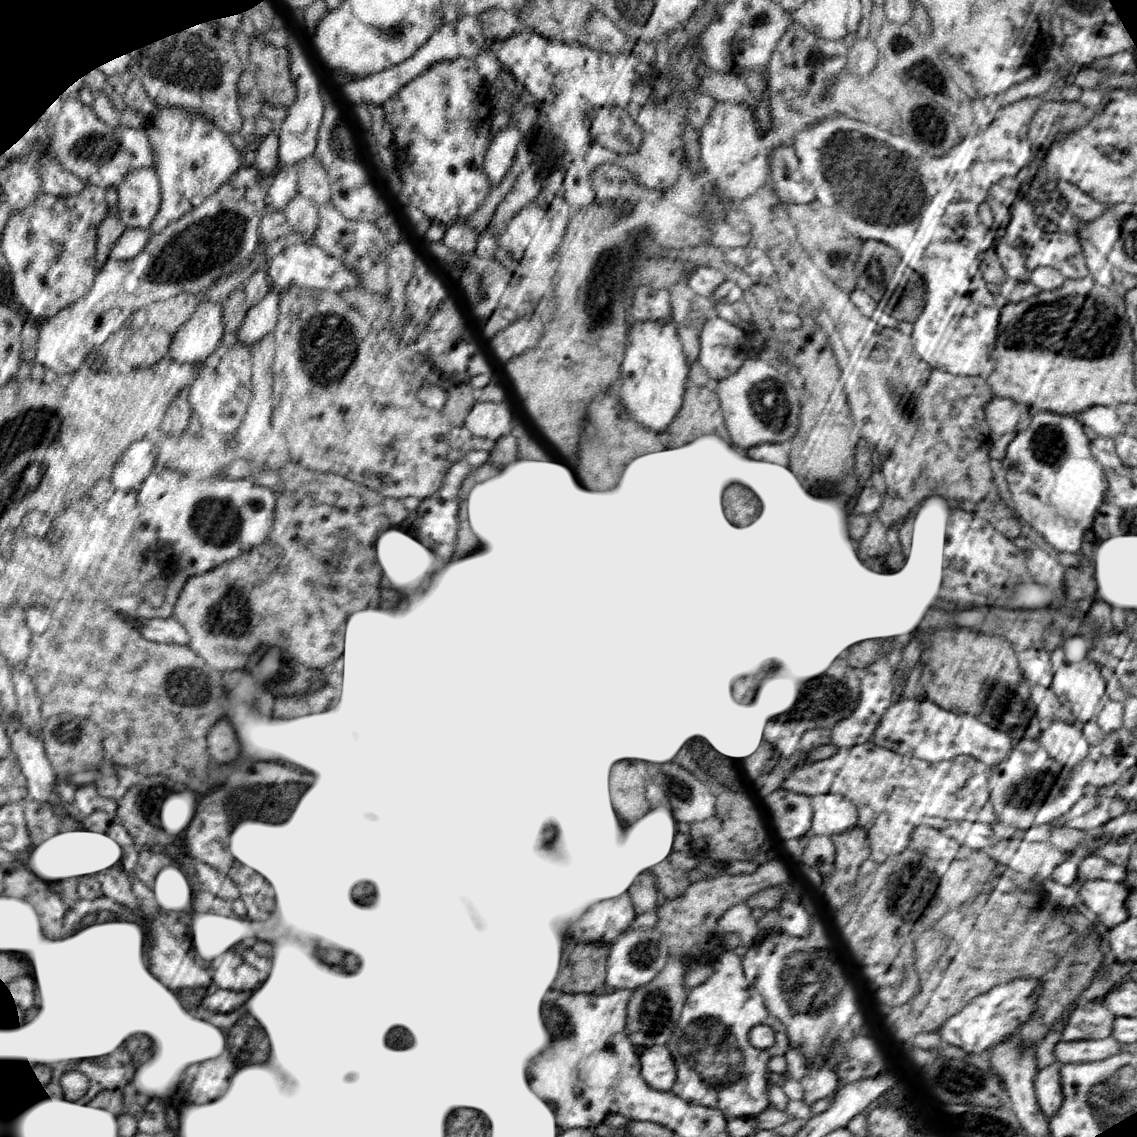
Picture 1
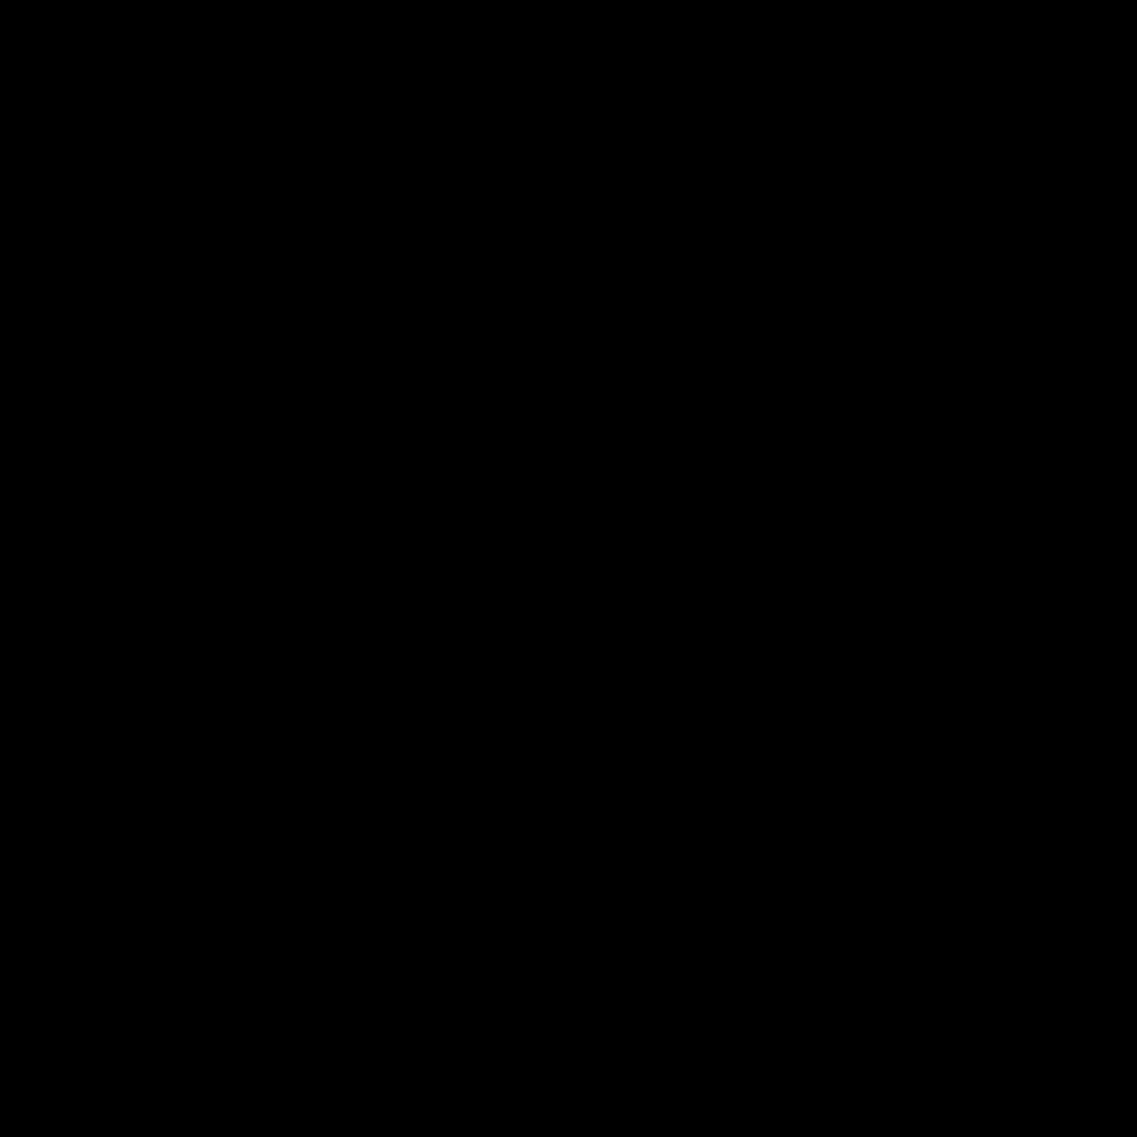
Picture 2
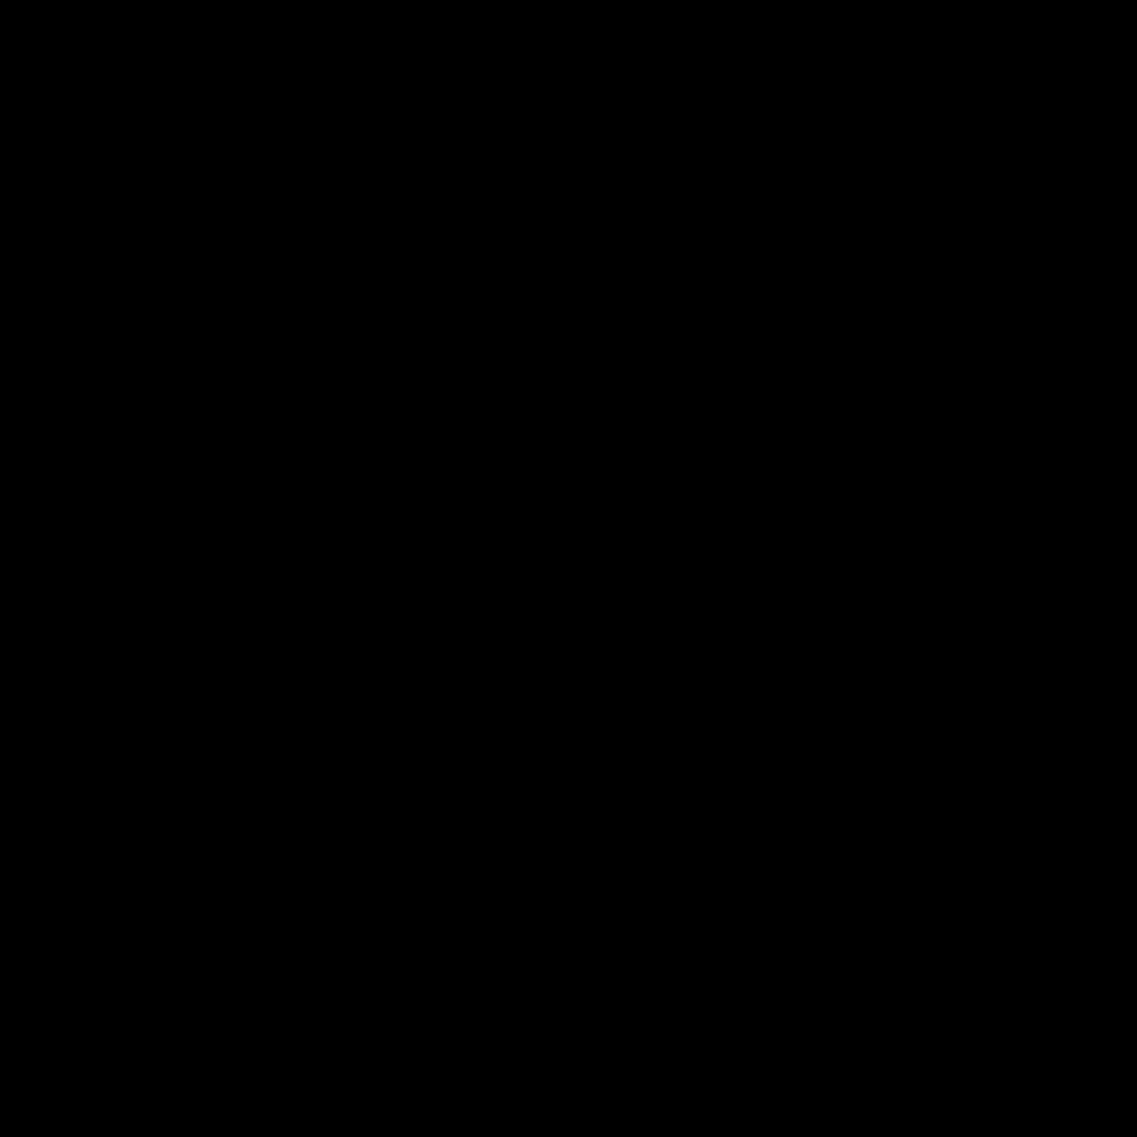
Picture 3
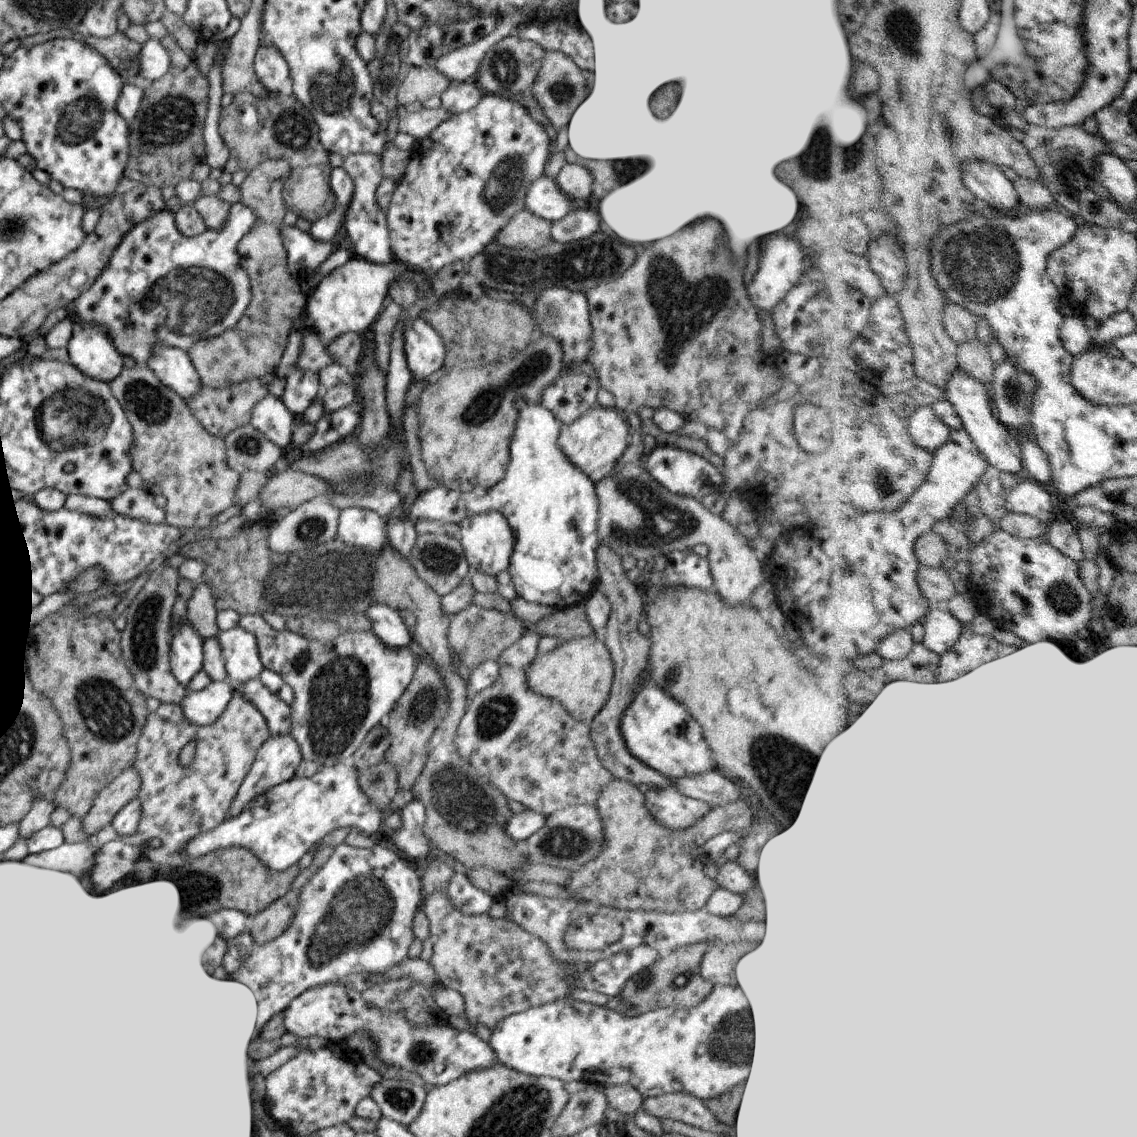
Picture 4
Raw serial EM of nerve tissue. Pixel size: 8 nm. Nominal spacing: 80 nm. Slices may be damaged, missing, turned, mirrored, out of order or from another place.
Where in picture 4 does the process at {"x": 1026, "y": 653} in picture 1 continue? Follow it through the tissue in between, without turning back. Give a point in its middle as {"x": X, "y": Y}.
{"x": 229, "y": 924}

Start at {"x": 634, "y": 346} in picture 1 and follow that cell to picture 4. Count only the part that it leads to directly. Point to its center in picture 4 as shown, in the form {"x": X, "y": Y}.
{"x": 659, "y": 731}

